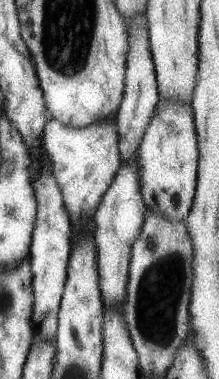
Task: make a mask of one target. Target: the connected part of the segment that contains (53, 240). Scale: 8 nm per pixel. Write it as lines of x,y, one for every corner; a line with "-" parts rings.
39,147
34,158
36,164
32,168
31,174
36,216
28,253
33,292
30,324
33,330
33,341
53,342
58,326
57,316
63,295
66,267
72,246
72,223
68,211
64,208
62,195
52,172
50,156
46,154
43,147

